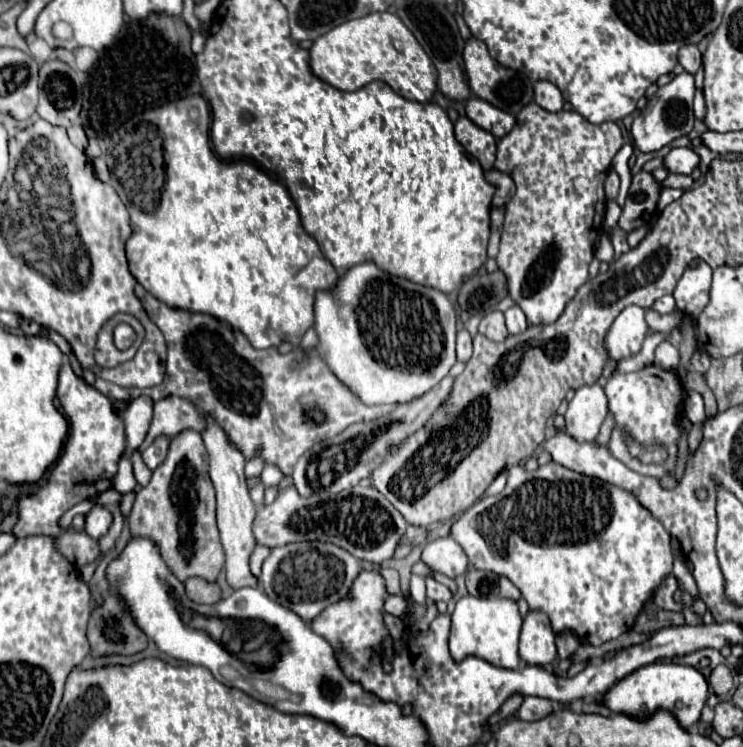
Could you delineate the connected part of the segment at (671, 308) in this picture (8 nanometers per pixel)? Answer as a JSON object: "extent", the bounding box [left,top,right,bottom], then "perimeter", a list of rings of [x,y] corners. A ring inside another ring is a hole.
{"extent":[654,295,676,313],"perimeter":[[[664,295],[664,299],[658,299],[654,303],[654,309],[658,313],[674,313],[676,311],[676,301],[674,301],[672,295]]]}

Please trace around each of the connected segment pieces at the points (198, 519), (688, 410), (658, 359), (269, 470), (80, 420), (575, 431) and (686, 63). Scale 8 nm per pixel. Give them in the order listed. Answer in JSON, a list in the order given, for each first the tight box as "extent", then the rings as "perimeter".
[{"extent":[128,429,224,583],"perimeter":[[[188,429],[172,439],[164,463],[154,471],[150,483],[136,493],[128,525],[132,537],[146,537],[160,549],[166,567],[180,583],[190,577],[216,581],[224,565],[224,549],[216,529],[206,449],[198,431]]]},{"extent":[684,393,706,423],"perimeter":[[[688,393],[688,399],[686,399],[686,403],[684,403],[684,415],[686,415],[692,423],[702,423],[702,421],[706,421],[704,401],[702,401],[700,393]]]},{"extent":[654,341,680,371],"perimeter":[[[664,341],[664,343],[660,343],[658,349],[656,349],[654,365],[656,365],[656,367],[662,367],[662,369],[668,369],[668,371],[674,371],[676,365],[678,365],[678,359],[680,359],[680,357],[678,357],[678,349],[676,349],[672,343]]]},{"extent":[260,465,282,489],"perimeter":[[[266,465],[260,479],[262,479],[262,485],[264,485],[266,489],[268,489],[268,487],[276,487],[276,485],[280,483],[280,479],[282,479],[282,473],[280,473],[274,465]]]},{"extent":[12,363,126,539],"perimeter":[[[64,363],[58,373],[56,397],[68,419],[70,431],[64,441],[60,459],[52,465],[46,485],[42,485],[38,491],[30,495],[20,497],[16,505],[18,521],[12,533],[18,539],[30,535],[62,535],[64,529],[60,527],[60,517],[76,503],[84,499],[96,499],[112,487],[112,479],[118,471],[118,461],[126,449],[122,415],[114,409],[112,401],[106,395],[102,395],[94,385],[88,385],[82,377],[78,377],[72,371],[70,363]]]},{"extent":[566,385,608,441],"perimeter":[[[584,385],[576,389],[574,399],[566,411],[566,433],[576,441],[594,441],[600,433],[600,427],[608,415],[608,397],[604,389],[594,385]]]},{"extent":[678,45,700,75],"perimeter":[[[684,45],[678,51],[678,63],[684,67],[686,73],[696,75],[700,69],[700,51],[696,45]]]}]

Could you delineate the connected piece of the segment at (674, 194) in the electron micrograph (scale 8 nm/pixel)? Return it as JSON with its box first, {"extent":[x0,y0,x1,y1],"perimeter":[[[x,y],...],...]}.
{"extent":[658,189,684,211],"perimeter":[[[662,189],[662,193],[660,193],[660,201],[658,201],[658,209],[662,211],[668,203],[676,201],[682,193],[684,193],[682,189]]]}

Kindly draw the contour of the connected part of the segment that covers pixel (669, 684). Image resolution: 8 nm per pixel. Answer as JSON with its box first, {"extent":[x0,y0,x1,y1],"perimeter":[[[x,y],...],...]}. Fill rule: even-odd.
{"extent":[602,661,708,729],"perimeter":[[[656,661],[656,663],[650,663],[650,665],[636,669],[632,675],[618,681],[604,695],[602,701],[612,711],[626,713],[630,717],[634,717],[634,715],[636,717],[648,717],[656,709],[668,709],[678,717],[678,721],[684,729],[690,729],[692,725],[696,725],[700,721],[702,709],[708,701],[708,681],[696,667]],[[680,703],[682,703],[682,707],[680,707]]]}

